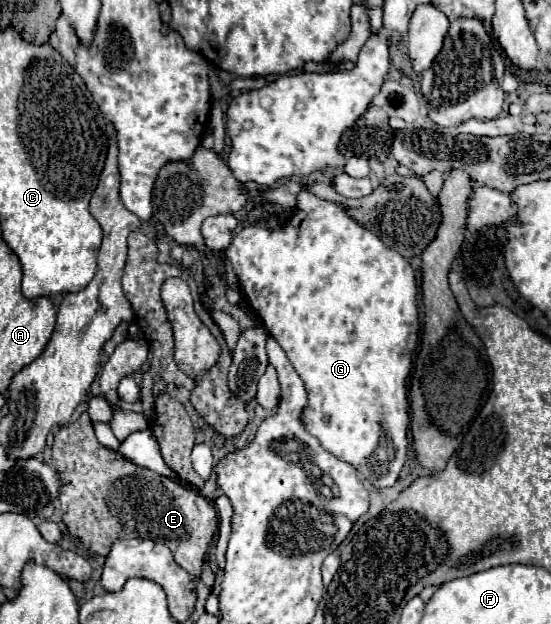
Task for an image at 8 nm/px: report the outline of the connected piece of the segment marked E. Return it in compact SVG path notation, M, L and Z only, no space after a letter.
M82 413L74 423L56 433L52 465L64 483L60 489L62 521L68 533L78 537L92 555L106 557L118 539L154 539L174 553L176 563L192 575L192 581L202 575L210 541L218 527L218 515L210 499L100 445L88 413Z

